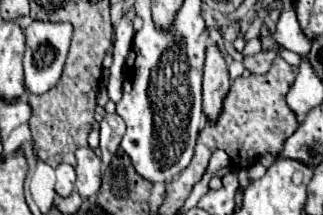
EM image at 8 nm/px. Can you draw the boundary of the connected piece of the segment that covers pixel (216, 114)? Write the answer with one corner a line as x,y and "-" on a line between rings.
210,46
206,50
206,62
204,62
204,114
210,122
216,122
220,118
220,110
224,106
224,98
230,90
230,78
228,78
228,66
224,62
224,56
216,46

